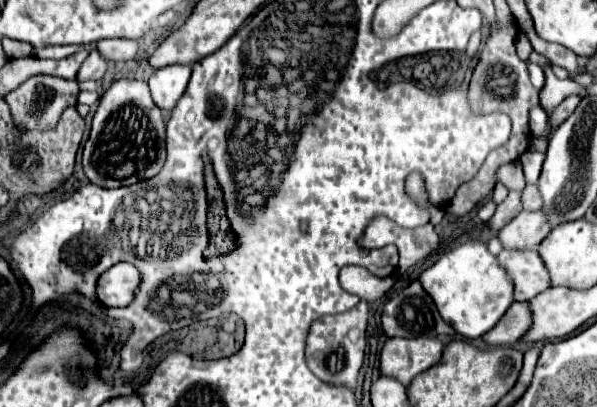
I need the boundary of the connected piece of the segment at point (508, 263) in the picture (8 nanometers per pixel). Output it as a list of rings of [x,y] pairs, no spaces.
[[[537,249],[501,251],[499,261],[503,261],[507,273],[511,273],[515,281],[515,301],[531,301],[531,297],[551,287],[549,271]]]

